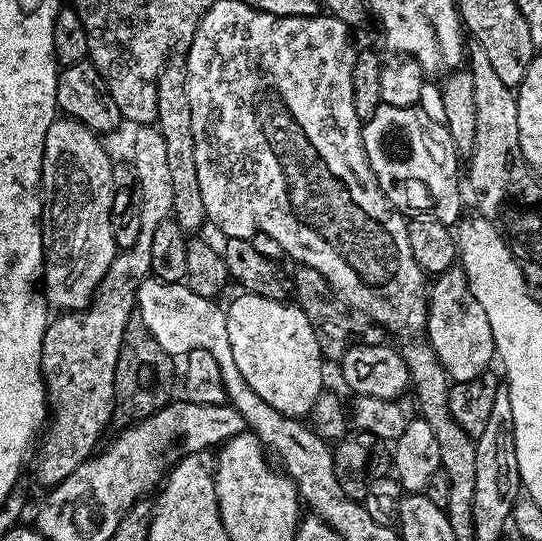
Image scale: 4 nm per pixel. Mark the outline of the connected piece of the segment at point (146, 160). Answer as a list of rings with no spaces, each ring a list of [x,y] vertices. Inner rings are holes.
[[[137,127],[132,131],[131,164],[141,192],[139,239],[135,239],[129,249],[118,252],[111,267],[107,267],[107,275],[103,275],[99,287],[93,292],[92,301],[76,311],[54,316],[43,335],[41,377],[45,381],[51,420],[40,438],[35,461],[37,457],[37,477],[45,487],[67,479],[79,463],[92,457],[101,432],[113,421],[115,363],[119,363],[119,347],[123,343],[125,328],[135,313],[137,292],[151,273],[151,235],[155,235],[155,227],[159,227],[161,221],[170,220],[173,212],[167,143],[163,143],[163,135],[155,127]]]

